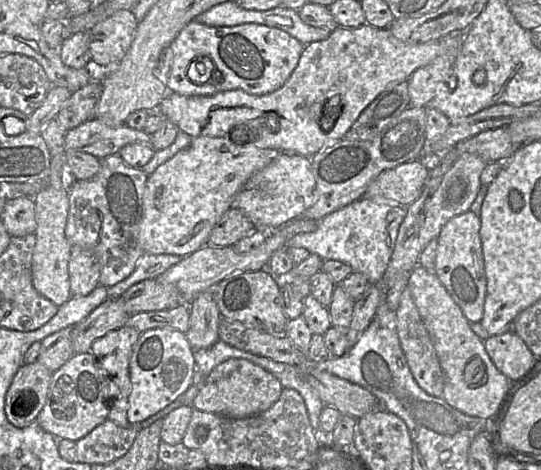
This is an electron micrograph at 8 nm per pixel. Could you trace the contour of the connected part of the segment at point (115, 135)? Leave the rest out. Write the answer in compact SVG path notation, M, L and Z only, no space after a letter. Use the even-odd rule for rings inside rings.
M90 120L70 129L65 134L65 152L77 150L88 153L98 159L117 154L128 144L151 145L151 135L143 130L135 130L123 124L110 127L104 122Z

